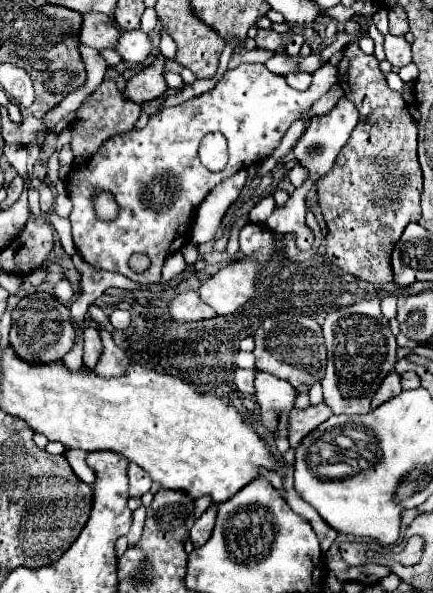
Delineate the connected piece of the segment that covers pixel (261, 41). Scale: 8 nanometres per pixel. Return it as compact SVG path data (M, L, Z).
M258 30L258 36L256 36L256 44L258 48L264 48L264 50L280 50L282 48L282 36L274 30Z

